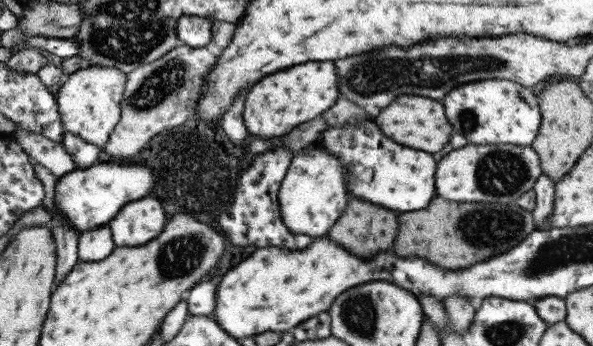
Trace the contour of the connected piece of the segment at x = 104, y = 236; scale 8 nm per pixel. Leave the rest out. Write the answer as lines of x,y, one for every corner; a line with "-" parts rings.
108,223
96,229
84,230
78,234
76,253
81,262
93,262
104,259
113,249

